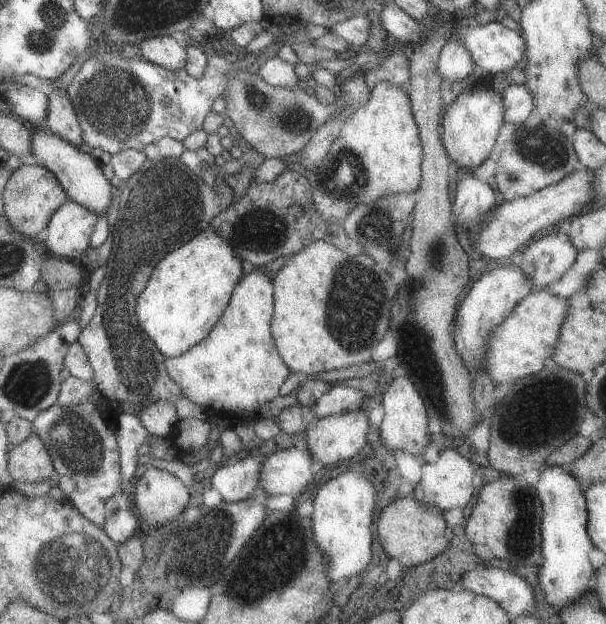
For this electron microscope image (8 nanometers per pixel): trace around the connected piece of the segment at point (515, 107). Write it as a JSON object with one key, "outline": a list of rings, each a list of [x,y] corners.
{"outline":[[[523,84],[506,86],[501,93],[503,122],[524,125],[532,117],[532,95]]]}

